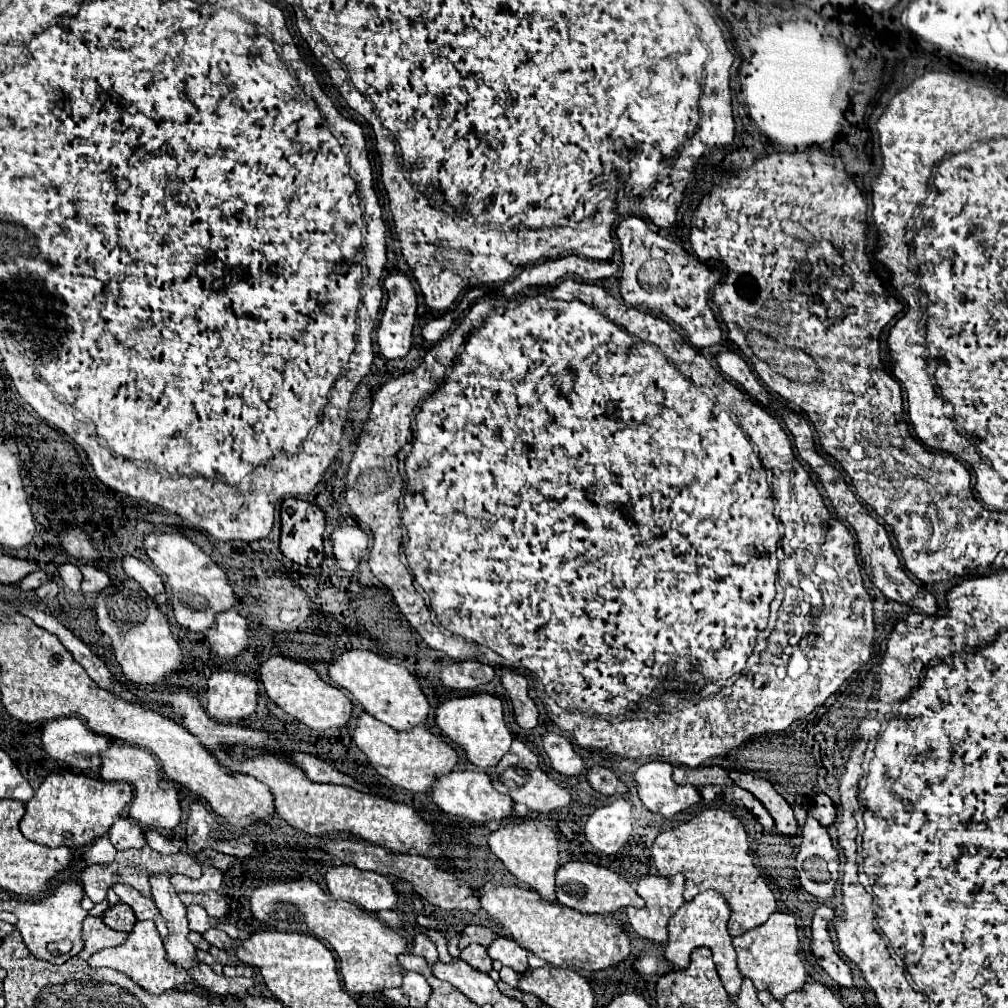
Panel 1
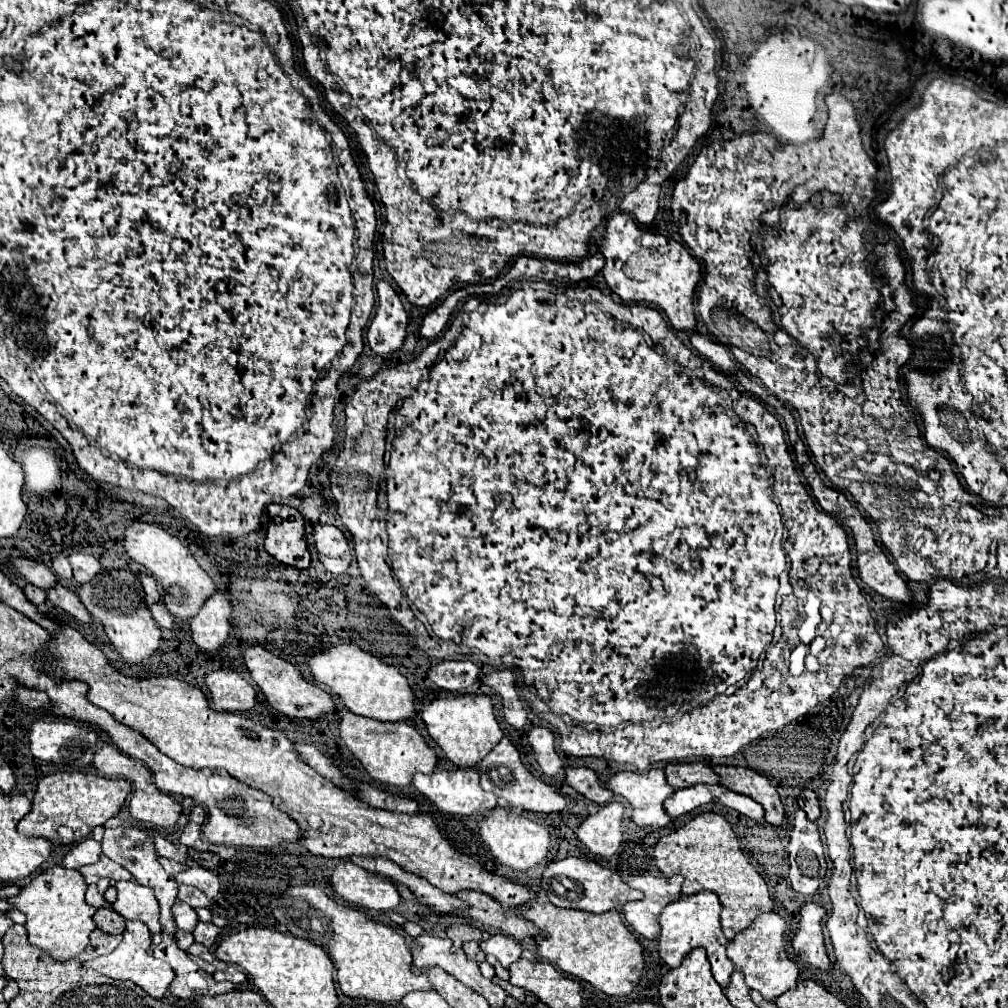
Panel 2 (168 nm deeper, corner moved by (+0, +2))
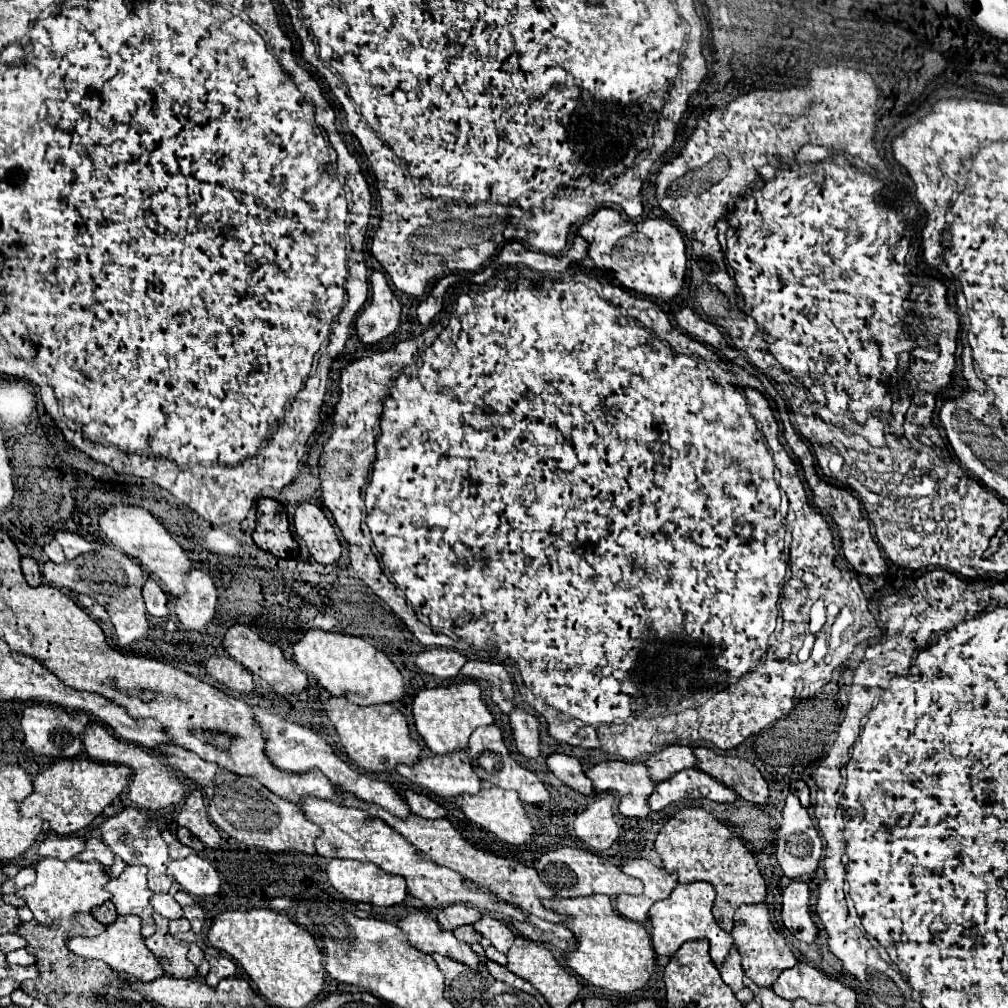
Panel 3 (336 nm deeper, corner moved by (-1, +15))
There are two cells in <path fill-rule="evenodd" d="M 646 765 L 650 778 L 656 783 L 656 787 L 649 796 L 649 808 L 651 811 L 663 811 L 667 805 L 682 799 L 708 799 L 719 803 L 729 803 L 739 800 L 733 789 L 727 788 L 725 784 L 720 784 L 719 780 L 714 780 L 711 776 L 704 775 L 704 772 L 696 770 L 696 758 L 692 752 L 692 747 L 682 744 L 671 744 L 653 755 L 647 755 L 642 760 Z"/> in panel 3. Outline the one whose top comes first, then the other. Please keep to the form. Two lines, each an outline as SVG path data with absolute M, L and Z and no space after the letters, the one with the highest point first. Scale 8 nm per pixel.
M679 743L667 745L661 751L647 755L642 763L646 765L650 778L657 783L669 779L682 770L695 768L697 765L692 747Z
M695 768L682 770L667 780L656 783L649 796L651 811L663 811L667 805L682 799L708 799L719 803L739 800L733 789L720 784L711 776Z

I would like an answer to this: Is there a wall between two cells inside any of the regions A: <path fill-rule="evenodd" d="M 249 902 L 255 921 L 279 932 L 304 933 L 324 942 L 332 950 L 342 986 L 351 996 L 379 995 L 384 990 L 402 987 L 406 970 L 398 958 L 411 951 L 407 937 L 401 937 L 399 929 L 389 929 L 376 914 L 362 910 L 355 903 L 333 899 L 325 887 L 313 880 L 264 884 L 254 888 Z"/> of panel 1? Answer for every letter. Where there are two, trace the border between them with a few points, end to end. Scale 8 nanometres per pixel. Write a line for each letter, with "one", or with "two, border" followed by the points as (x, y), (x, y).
A: one

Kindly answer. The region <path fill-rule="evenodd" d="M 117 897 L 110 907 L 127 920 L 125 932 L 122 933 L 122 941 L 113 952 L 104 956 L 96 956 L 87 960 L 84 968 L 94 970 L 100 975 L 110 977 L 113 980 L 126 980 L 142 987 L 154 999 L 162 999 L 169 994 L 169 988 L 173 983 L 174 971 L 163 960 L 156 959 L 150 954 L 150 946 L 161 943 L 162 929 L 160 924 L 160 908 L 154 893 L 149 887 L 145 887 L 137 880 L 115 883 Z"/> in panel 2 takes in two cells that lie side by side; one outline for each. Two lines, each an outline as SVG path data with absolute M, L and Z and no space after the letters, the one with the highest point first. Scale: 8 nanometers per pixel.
M137 880L115 883L117 897L110 907L126 920L141 921L147 925L151 935L152 944L157 945L162 940L160 924L160 908L154 893Z
M127 920L125 932L122 933L122 941L117 946L117 949L108 953L108 955L96 956L91 960L87 960L84 968L94 970L100 975L110 977L113 980L131 981L135 985L142 987L154 999L162 999L166 994L169 994L174 971L163 960L156 959L155 956L150 954L149 950L152 945L152 935L147 925L142 924L141 921Z

